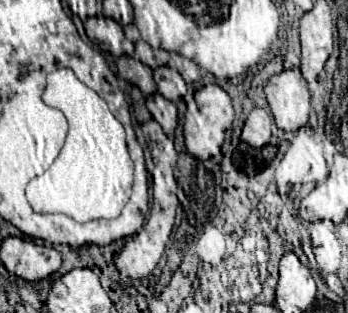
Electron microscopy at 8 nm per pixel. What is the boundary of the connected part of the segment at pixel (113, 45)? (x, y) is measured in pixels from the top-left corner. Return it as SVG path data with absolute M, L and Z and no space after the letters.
M100 16L90 17L85 22L85 32L89 40L97 44L101 50L109 52L111 56L133 54L133 44L125 38L123 28L111 18L98 17Z

